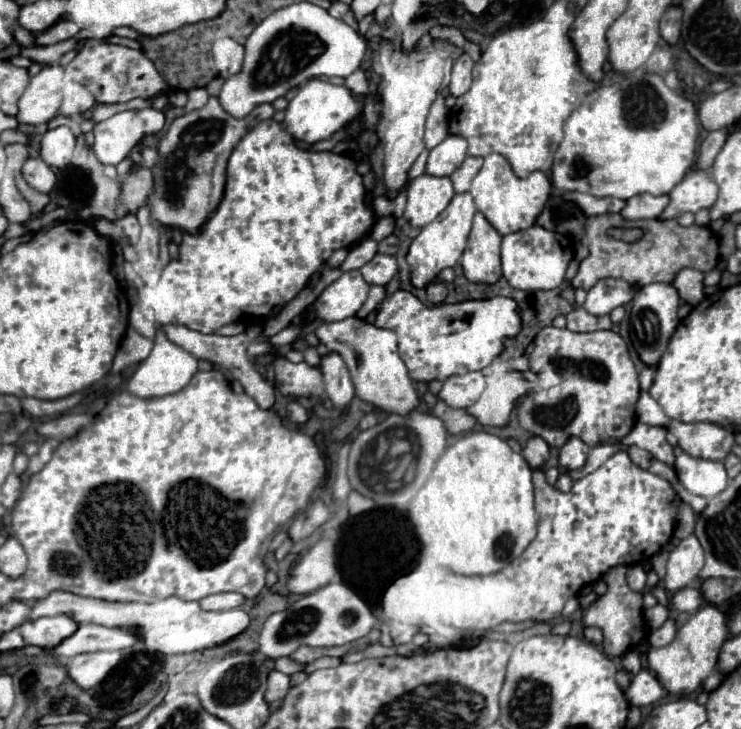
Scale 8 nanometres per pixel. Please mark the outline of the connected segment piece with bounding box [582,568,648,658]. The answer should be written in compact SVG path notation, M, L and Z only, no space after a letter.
M612 568L604 580L608 584L606 594L602 594L586 612L582 618L584 626L596 626L602 630L604 640L602 640L602 648L606 652L608 658L620 658L626 652L634 650L636 646L640 646L646 636L648 636L648 626L644 620L644 602L642 602L642 592L634 592L628 588L626 584L626 576L624 576L626 568Z

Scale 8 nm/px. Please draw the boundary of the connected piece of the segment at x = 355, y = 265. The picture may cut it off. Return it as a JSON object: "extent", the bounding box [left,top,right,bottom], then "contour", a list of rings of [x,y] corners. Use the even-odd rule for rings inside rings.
{"extent":[342,238,378,272],"contour":[[[366,238],[362,240],[360,244],[356,244],[354,248],[350,248],[346,260],[342,262],[342,270],[348,272],[348,270],[358,270],[362,268],[368,260],[372,260],[372,256],[378,252],[378,242],[372,240],[372,238]]]}

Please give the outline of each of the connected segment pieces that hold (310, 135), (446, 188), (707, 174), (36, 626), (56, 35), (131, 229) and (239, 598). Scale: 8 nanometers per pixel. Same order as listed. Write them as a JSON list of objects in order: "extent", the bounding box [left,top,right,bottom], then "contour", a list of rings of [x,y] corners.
[{"extent":[284,78,362,144],"contour":[[[312,78],[306,84],[302,84],[298,94],[288,102],[284,124],[296,140],[314,144],[314,142],[330,138],[336,130],[340,130],[354,116],[358,116],[360,110],[362,110],[362,98],[354,96],[346,86],[334,86],[326,80]]]},{"extent":[404,174,456,228],"contour":[[[422,174],[414,178],[408,186],[408,202],[404,218],[414,228],[422,228],[436,220],[450,200],[456,196],[454,186],[448,176],[430,176]]]},{"extent":[660,170,718,218],"contour":[[[710,170],[688,172],[684,180],[670,192],[670,204],[660,218],[678,218],[682,212],[698,212],[710,208],[718,198],[718,184]]]},{"extent":[18,616,78,648],"contour":[[[52,616],[52,618],[36,618],[24,622],[18,630],[24,638],[24,644],[34,644],[42,648],[52,648],[70,634],[74,634],[78,624],[68,616]]]},{"extent":[34,20,78,46],"contour":[[[62,20],[50,28],[50,34],[38,34],[34,40],[38,46],[48,46],[48,44],[58,44],[62,40],[68,40],[78,34],[78,26],[70,20]]]},{"extent":[120,214,140,242],"contour":[[[126,214],[124,218],[120,218],[120,226],[124,228],[126,236],[134,242],[138,238],[138,232],[140,232],[140,226],[138,226],[138,220],[134,214]]]},{"extent":[200,592,244,610],"contour":[[[220,592],[220,594],[212,594],[200,600],[200,606],[204,610],[228,610],[228,608],[236,608],[244,604],[244,596],[238,592]]]}]

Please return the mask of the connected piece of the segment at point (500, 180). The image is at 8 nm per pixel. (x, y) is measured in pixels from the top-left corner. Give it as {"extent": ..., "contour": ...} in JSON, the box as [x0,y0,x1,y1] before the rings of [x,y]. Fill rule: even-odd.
{"extent":[470,154,552,236],"contour":[[[500,154],[484,156],[484,164],[470,186],[470,194],[476,200],[476,208],[488,218],[488,222],[502,236],[530,228],[536,216],[542,212],[550,196],[550,190],[552,190],[552,182],[546,172],[532,172],[528,178],[518,178],[510,162]]]}

